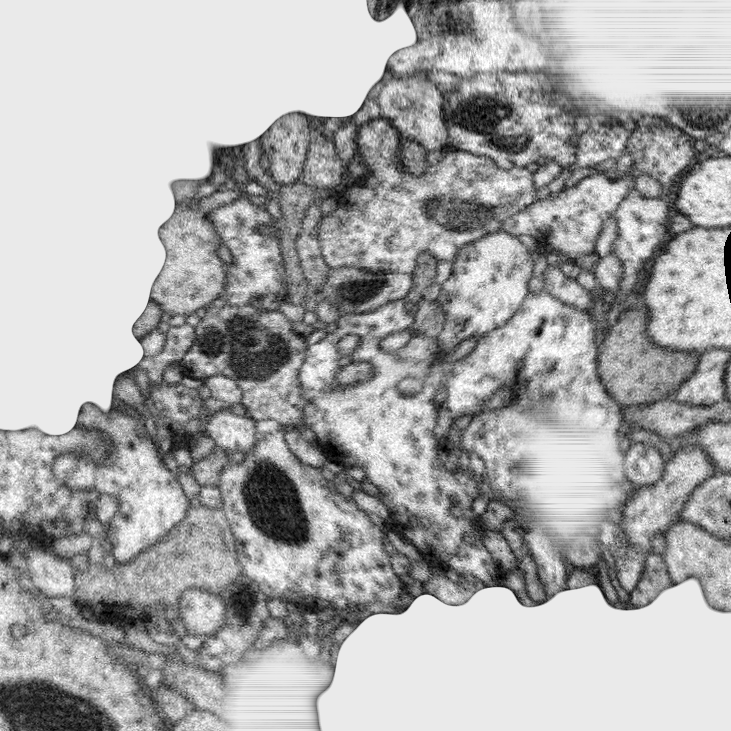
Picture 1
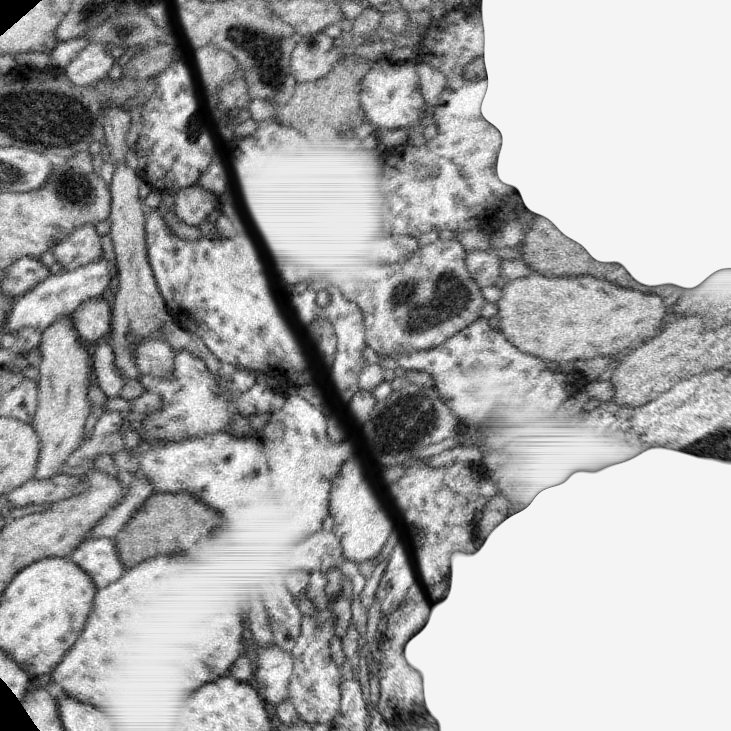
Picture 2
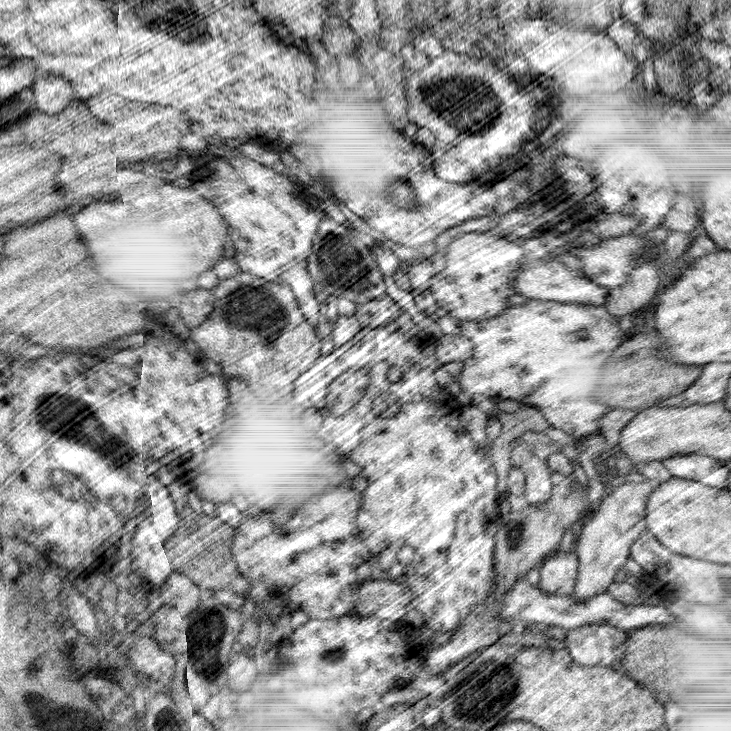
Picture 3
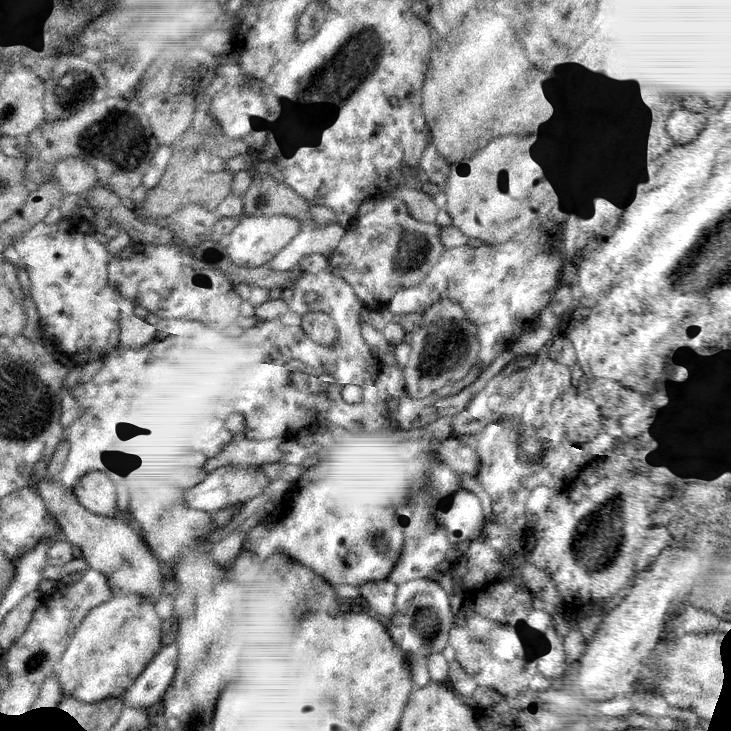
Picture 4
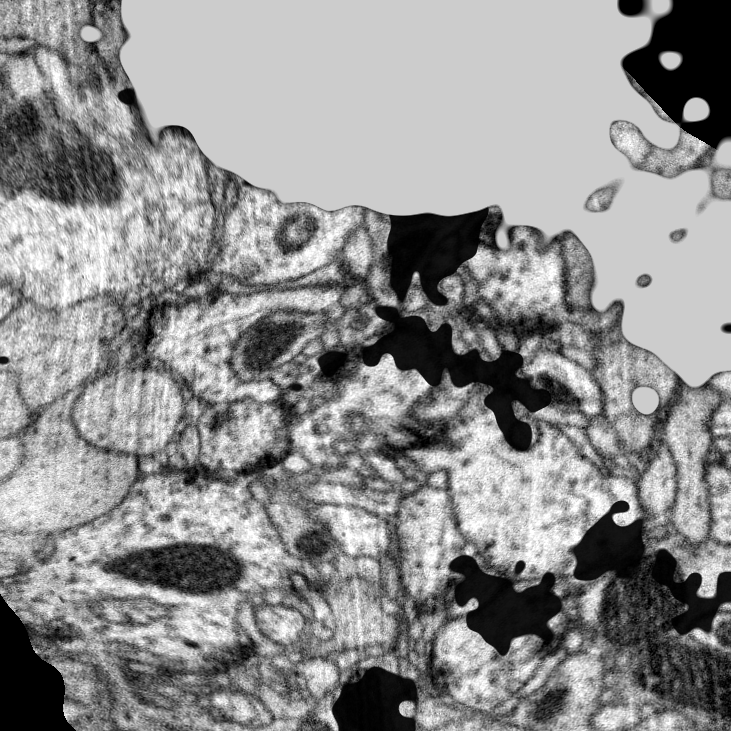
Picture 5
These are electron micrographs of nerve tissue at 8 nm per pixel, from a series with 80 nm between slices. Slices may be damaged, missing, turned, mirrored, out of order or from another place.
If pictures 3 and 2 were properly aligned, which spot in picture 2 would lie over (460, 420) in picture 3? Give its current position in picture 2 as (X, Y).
(276, 371)

